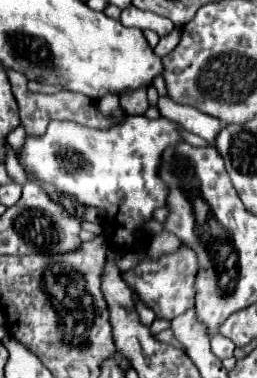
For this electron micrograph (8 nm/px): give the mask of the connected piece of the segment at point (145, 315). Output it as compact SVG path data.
M134 292L133 298L137 306L136 309L138 311L141 323L149 327L156 318L156 315L154 315L155 313L151 312L152 309L144 307L146 305L142 304L142 301L140 301L140 299L137 299L138 296Z

